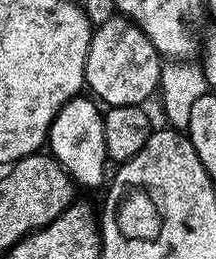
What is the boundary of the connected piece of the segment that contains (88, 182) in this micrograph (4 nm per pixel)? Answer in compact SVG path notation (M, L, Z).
M80 95L69 103L65 103L65 107L61 107L61 111L57 111L57 115L51 124L49 134L50 156L61 163L61 167L75 182L76 186L83 188L84 185L87 189L95 189L99 184L102 186L108 176L109 158L105 147L103 115L104 110L90 96Z

